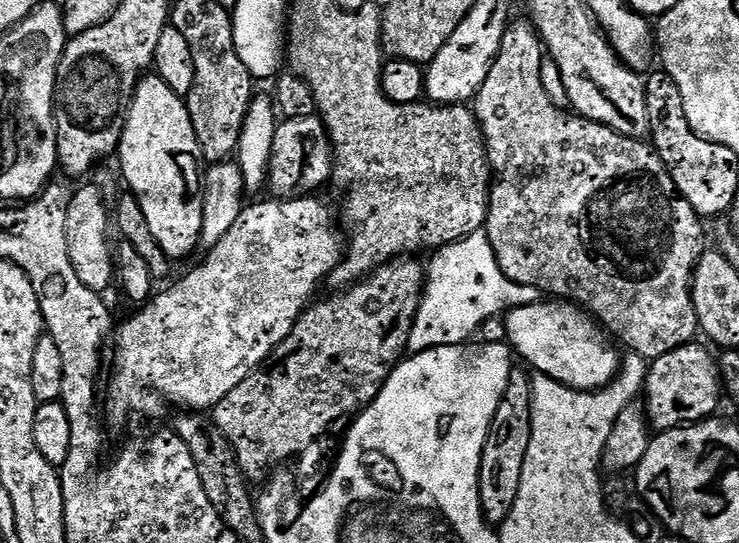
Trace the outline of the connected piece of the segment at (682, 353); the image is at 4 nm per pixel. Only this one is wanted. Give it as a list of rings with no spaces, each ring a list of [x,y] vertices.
[[[700,342],[684,344],[678,350],[670,350],[670,354],[662,354],[662,358],[647,365],[642,401],[644,400],[644,408],[648,411],[646,419],[657,433],[715,417],[720,396],[722,400],[717,357],[711,356]]]

